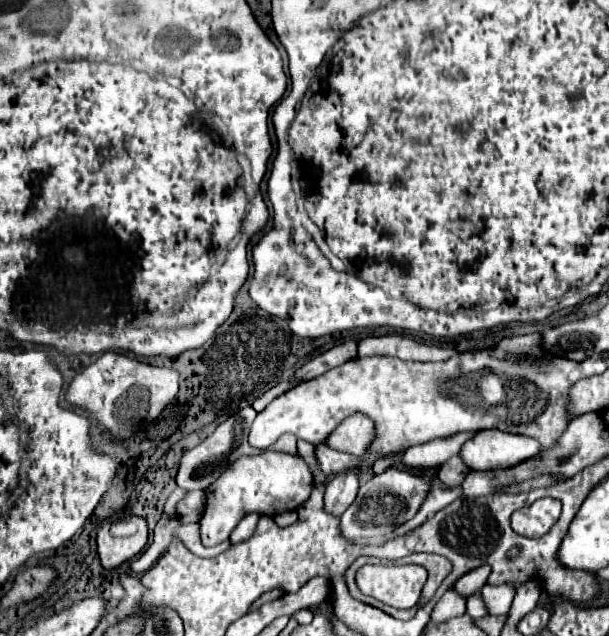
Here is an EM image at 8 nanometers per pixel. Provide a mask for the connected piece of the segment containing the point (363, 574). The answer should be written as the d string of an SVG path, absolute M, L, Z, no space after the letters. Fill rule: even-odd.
M365 565L357 571L357 585L361 593L398 609L409 609L418 605L427 571L421 565Z

